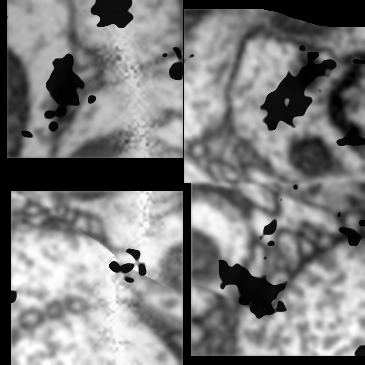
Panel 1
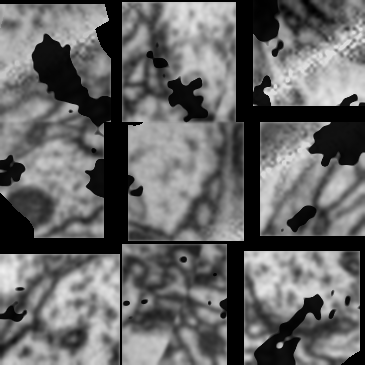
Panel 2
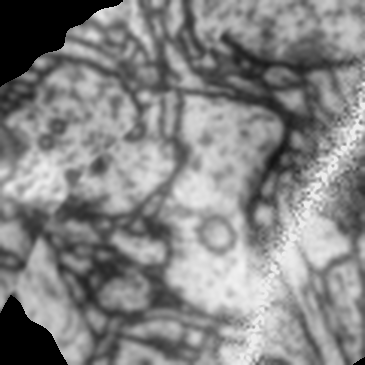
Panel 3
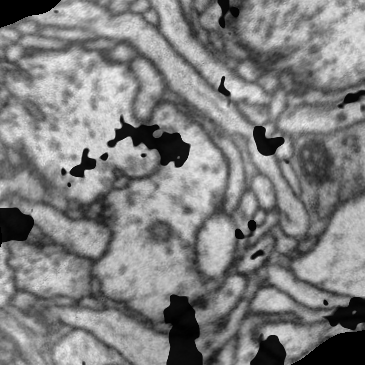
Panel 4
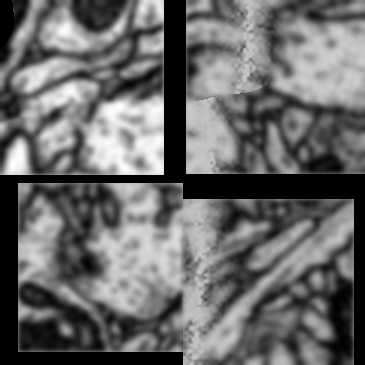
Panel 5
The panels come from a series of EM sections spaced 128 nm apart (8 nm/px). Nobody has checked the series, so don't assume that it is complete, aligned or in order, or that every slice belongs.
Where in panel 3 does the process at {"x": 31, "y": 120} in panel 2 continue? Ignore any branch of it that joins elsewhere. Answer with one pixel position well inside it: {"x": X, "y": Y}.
{"x": 177, "y": 62}

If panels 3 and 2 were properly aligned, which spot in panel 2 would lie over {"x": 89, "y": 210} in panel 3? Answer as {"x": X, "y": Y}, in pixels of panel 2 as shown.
{"x": 272, "y": 312}

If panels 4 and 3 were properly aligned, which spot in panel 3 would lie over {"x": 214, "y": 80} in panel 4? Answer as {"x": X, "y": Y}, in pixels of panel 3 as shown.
{"x": 222, "y": 66}

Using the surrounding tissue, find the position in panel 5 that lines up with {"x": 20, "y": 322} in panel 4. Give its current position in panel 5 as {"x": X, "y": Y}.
{"x": 17, "y": 70}

